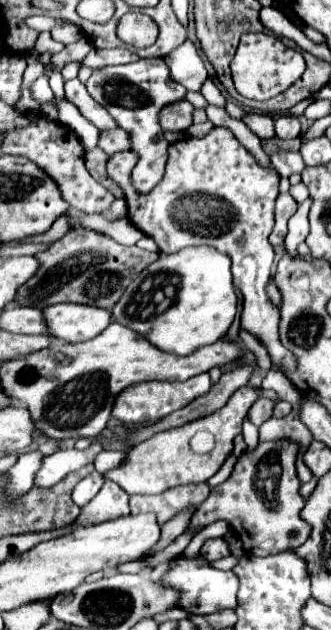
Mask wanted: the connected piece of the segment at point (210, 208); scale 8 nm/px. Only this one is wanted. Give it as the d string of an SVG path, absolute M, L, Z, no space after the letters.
M214 128L208 136L196 140L196 138L184 138L168 148L168 162L166 162L166 174L164 178L148 192L142 194L132 186L132 170L136 166L138 156L132 150L118 152L110 156L108 160L108 174L114 182L120 184L120 188L126 194L128 204L128 220L148 234L164 254L178 252L188 246L212 246L222 254L228 254L232 258L232 282L242 292L242 326L258 336L262 344L266 346L270 358L274 364L280 364L284 368L292 368L292 354L280 344L278 340L278 322L280 314L274 310L274 306L268 302L266 296L266 284L270 280L270 270L274 262L274 248L268 242L268 236L274 226L274 200L278 196L278 182L280 176L276 172L264 170L258 166L258 162L248 154L248 150L236 140L236 136L228 128Z

